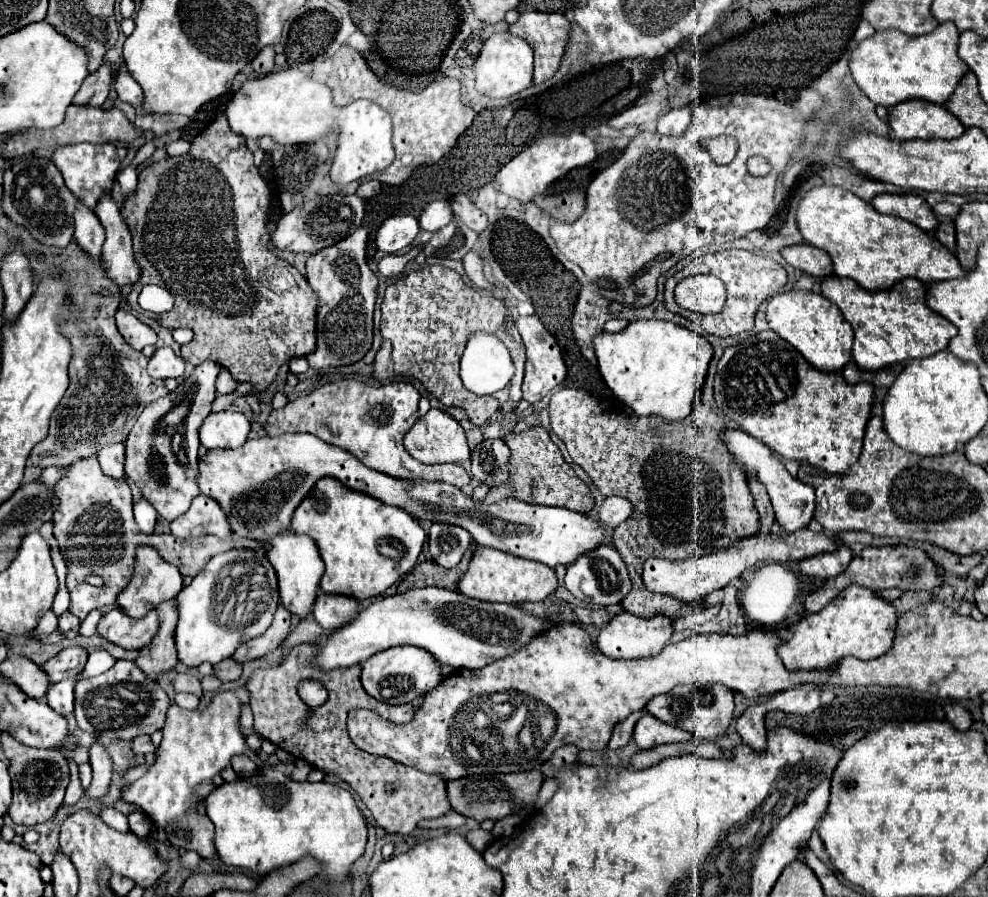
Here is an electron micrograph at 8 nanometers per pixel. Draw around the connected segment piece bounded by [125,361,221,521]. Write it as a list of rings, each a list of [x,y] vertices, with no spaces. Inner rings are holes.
[[[211,361],[197,365],[195,371],[189,377],[185,377],[185,381],[175,391],[149,403],[149,407],[143,409],[143,413],[137,417],[131,433],[127,435],[125,477],[131,479],[139,487],[139,491],[143,493],[143,499],[147,499],[155,507],[159,517],[165,521],[173,521],[175,517],[183,515],[189,509],[193,497],[199,493],[199,487],[197,487],[197,449],[199,449],[197,429],[203,423],[203,419],[211,413],[213,399],[217,397],[215,379],[217,379],[219,371],[221,371],[221,367]]]

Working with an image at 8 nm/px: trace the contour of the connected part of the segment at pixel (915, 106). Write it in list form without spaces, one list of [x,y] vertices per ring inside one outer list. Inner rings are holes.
[[[909,99],[889,109],[891,137],[897,141],[911,139],[957,139],[965,127],[943,105],[921,99]]]

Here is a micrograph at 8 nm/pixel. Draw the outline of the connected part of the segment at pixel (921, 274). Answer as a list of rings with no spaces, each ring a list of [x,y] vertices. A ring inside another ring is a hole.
[[[823,185],[811,189],[797,207],[797,223],[809,245],[825,249],[831,255],[835,275],[849,277],[869,291],[893,287],[907,277],[935,283],[967,275],[959,259],[937,243],[931,233],[921,231],[905,219],[875,211],[871,203],[857,199],[857,195],[843,187]]]

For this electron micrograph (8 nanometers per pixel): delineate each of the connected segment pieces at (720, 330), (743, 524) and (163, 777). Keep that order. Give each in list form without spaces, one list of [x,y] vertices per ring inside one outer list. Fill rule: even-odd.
[[[725,249],[725,251],[717,251],[717,253],[709,253],[709,255],[703,255],[703,257],[697,257],[695,261],[691,261],[689,265],[685,265],[679,273],[671,275],[665,283],[665,305],[671,313],[677,313],[677,315],[683,315],[691,321],[695,321],[699,327],[703,327],[709,335],[715,335],[715,337],[733,337],[733,335],[739,335],[739,333],[745,333],[745,331],[751,331],[753,329],[753,323],[755,323],[755,311],[759,309],[759,305],[775,295],[783,285],[787,283],[787,273],[785,269],[769,259],[769,257],[763,257],[763,255],[755,255],[751,251],[745,251],[745,249]],[[691,275],[717,275],[725,287],[727,287],[727,301],[725,301],[725,307],[721,313],[709,313],[709,315],[699,315],[699,313],[693,313],[693,311],[685,311],[683,307],[679,307],[673,299],[673,289],[679,281],[691,277]]]
[[[561,389],[551,397],[551,429],[565,443],[571,459],[591,477],[593,485],[605,497],[619,495],[623,499],[629,499],[629,503],[633,505],[631,517],[613,531],[613,545],[629,565],[633,579],[633,589],[621,603],[623,609],[639,617],[653,617],[659,613],[669,617],[671,621],[705,609],[705,599],[683,603],[679,599],[673,599],[671,595],[657,595],[649,591],[641,575],[645,559],[649,557],[685,561],[695,555],[707,555],[731,547],[739,539],[757,535],[757,531],[761,529],[761,521],[753,505],[745,473],[741,471],[739,463],[735,463],[733,455],[729,455],[729,449],[723,441],[723,433],[727,431],[725,421],[701,401],[687,419],[679,423],[665,423],[655,415],[637,417],[619,401],[601,403],[583,389]]]
[[[245,685],[235,689],[219,691],[213,695],[205,709],[185,711],[183,707],[171,705],[167,711],[163,741],[155,751],[155,763],[149,771],[131,783],[123,791],[123,799],[135,803],[155,825],[167,827],[171,821],[181,819],[195,809],[197,795],[195,789],[203,781],[213,781],[215,775],[221,775],[223,769],[231,767],[231,759],[237,755],[249,757],[260,768],[265,763],[255,751],[251,751],[245,743],[245,735],[241,731],[241,709],[249,703],[249,693]]]

